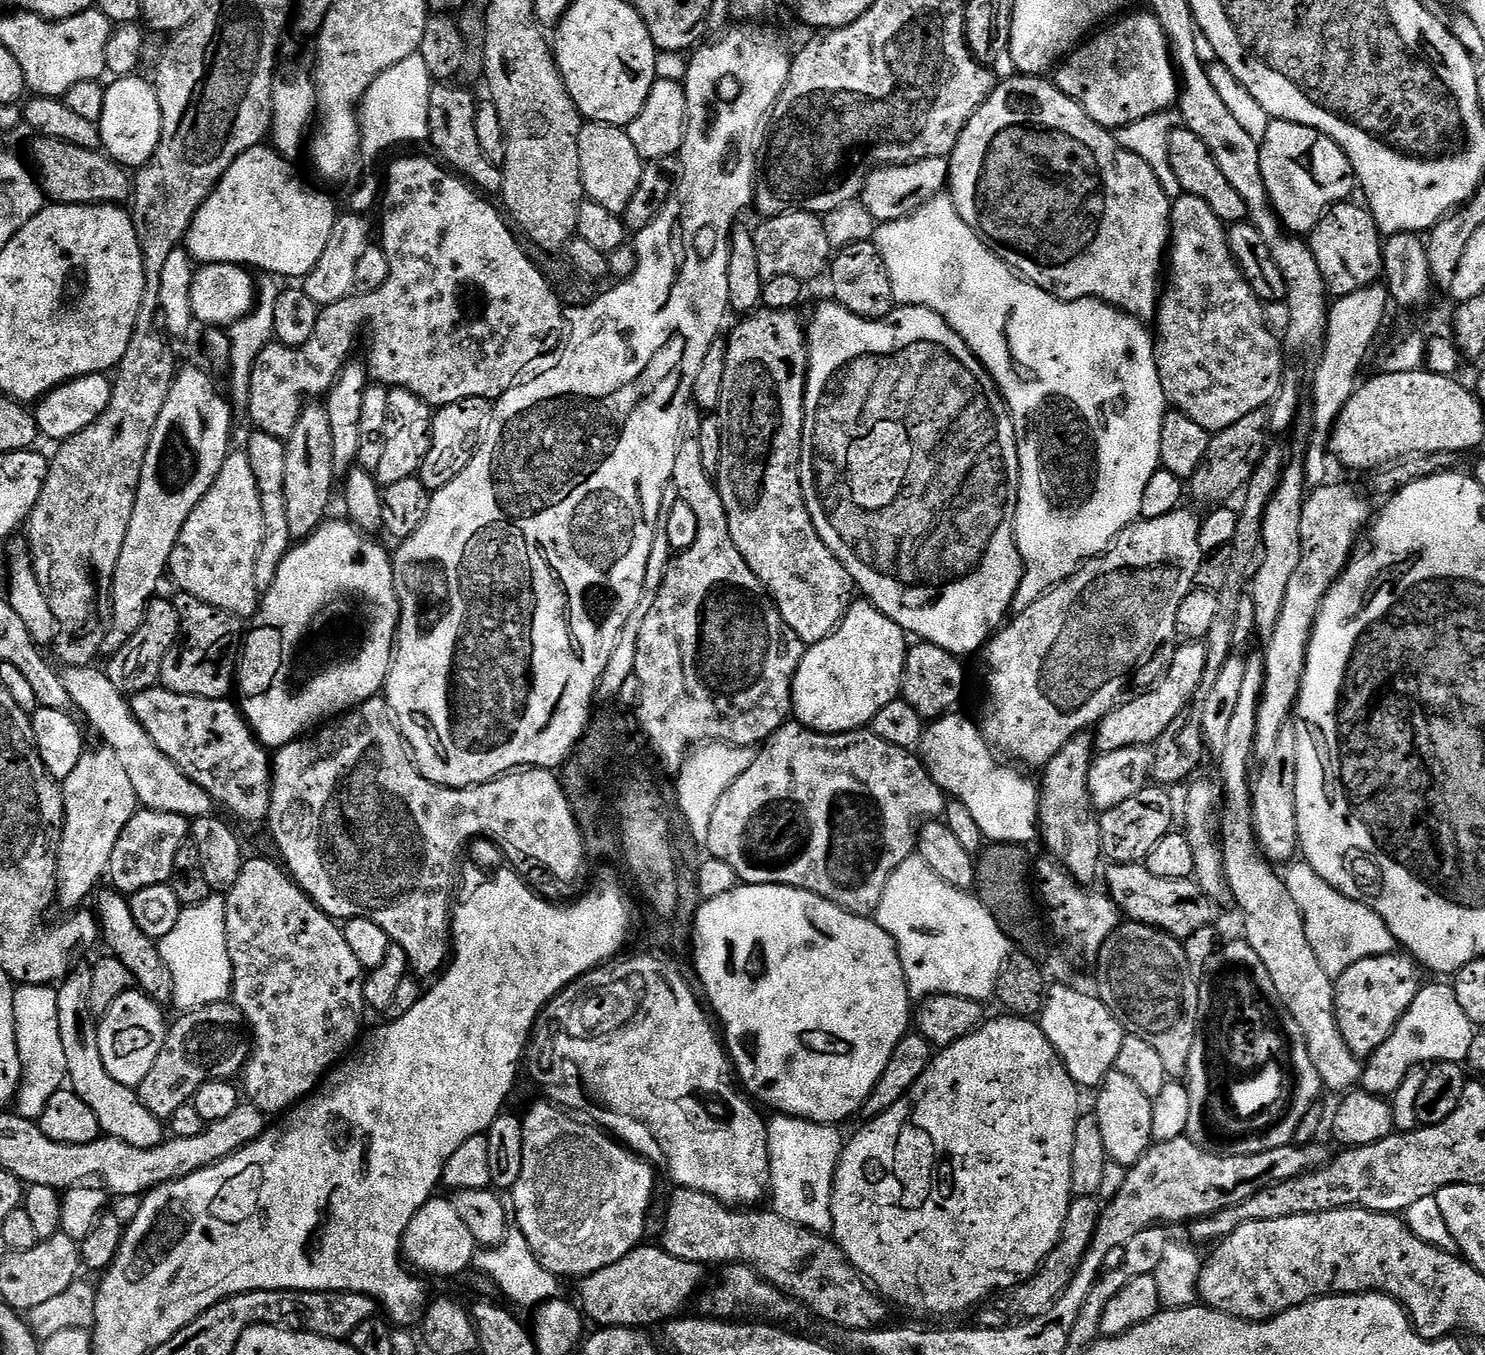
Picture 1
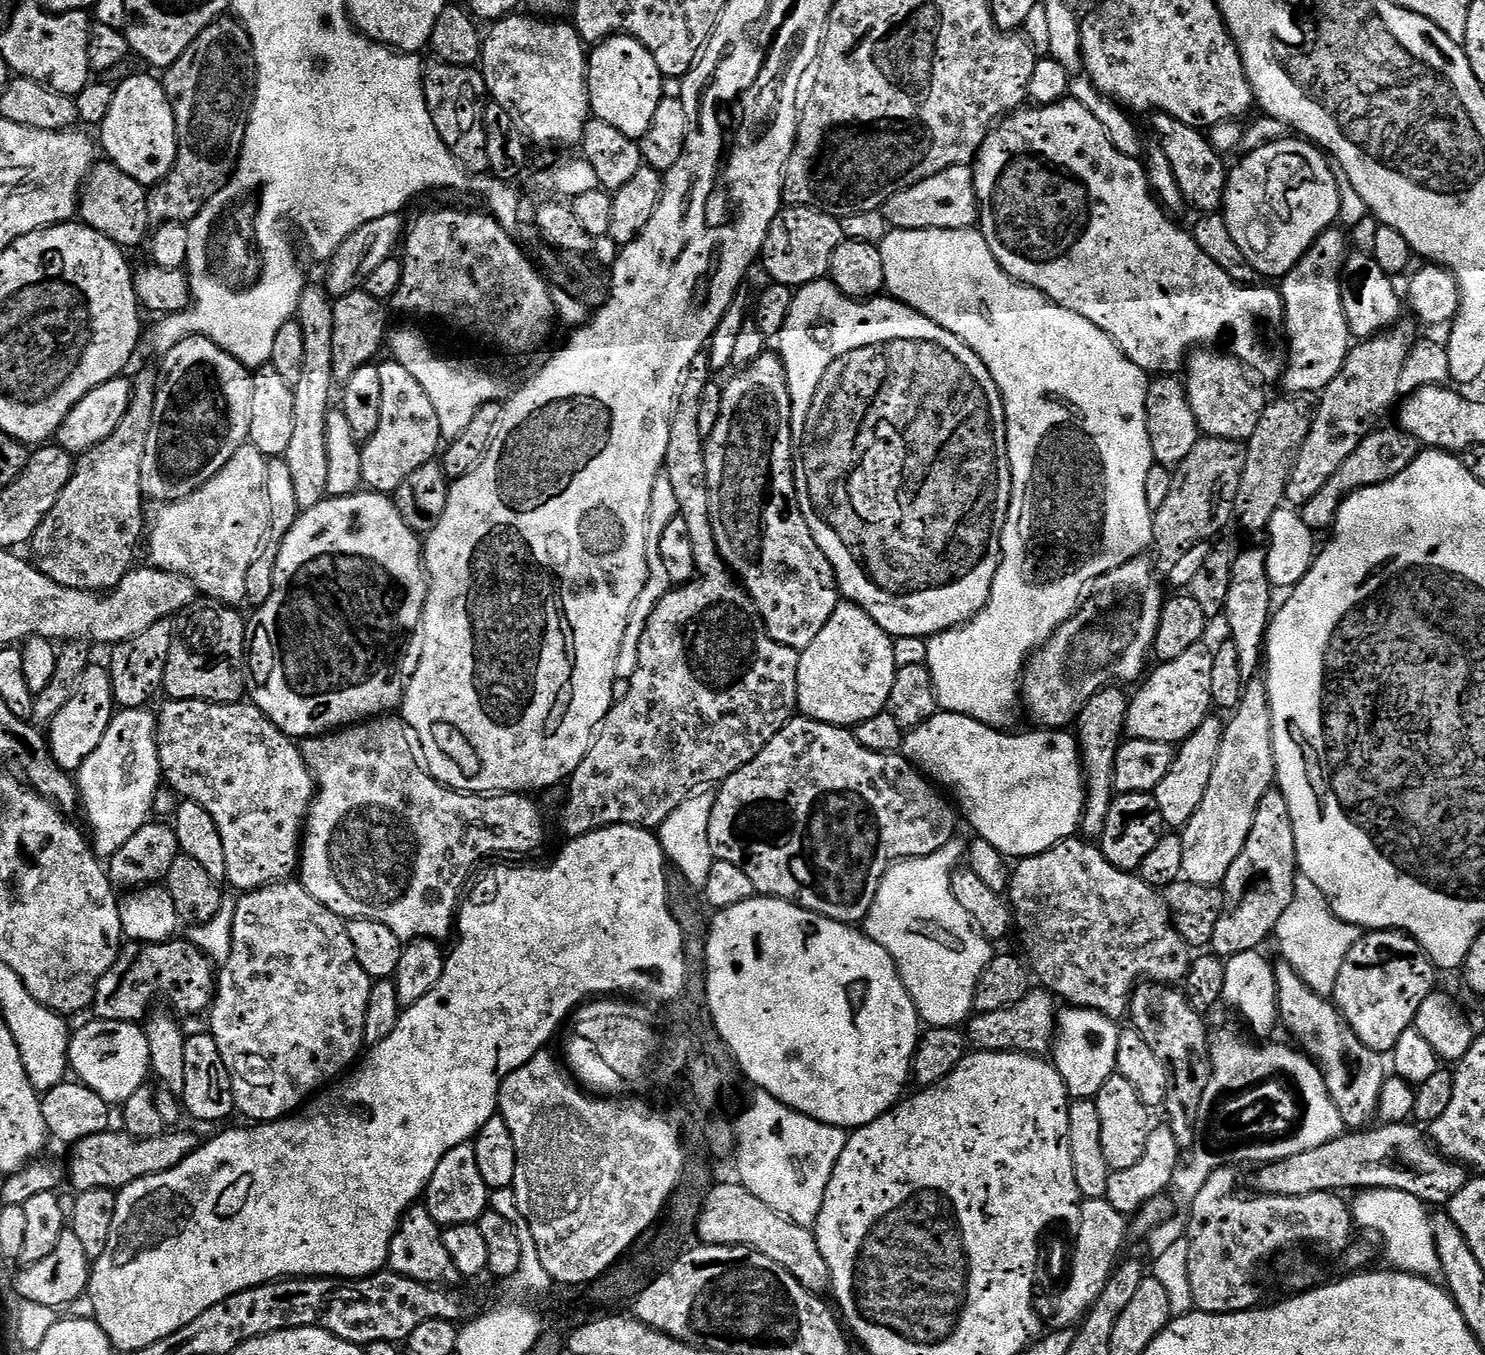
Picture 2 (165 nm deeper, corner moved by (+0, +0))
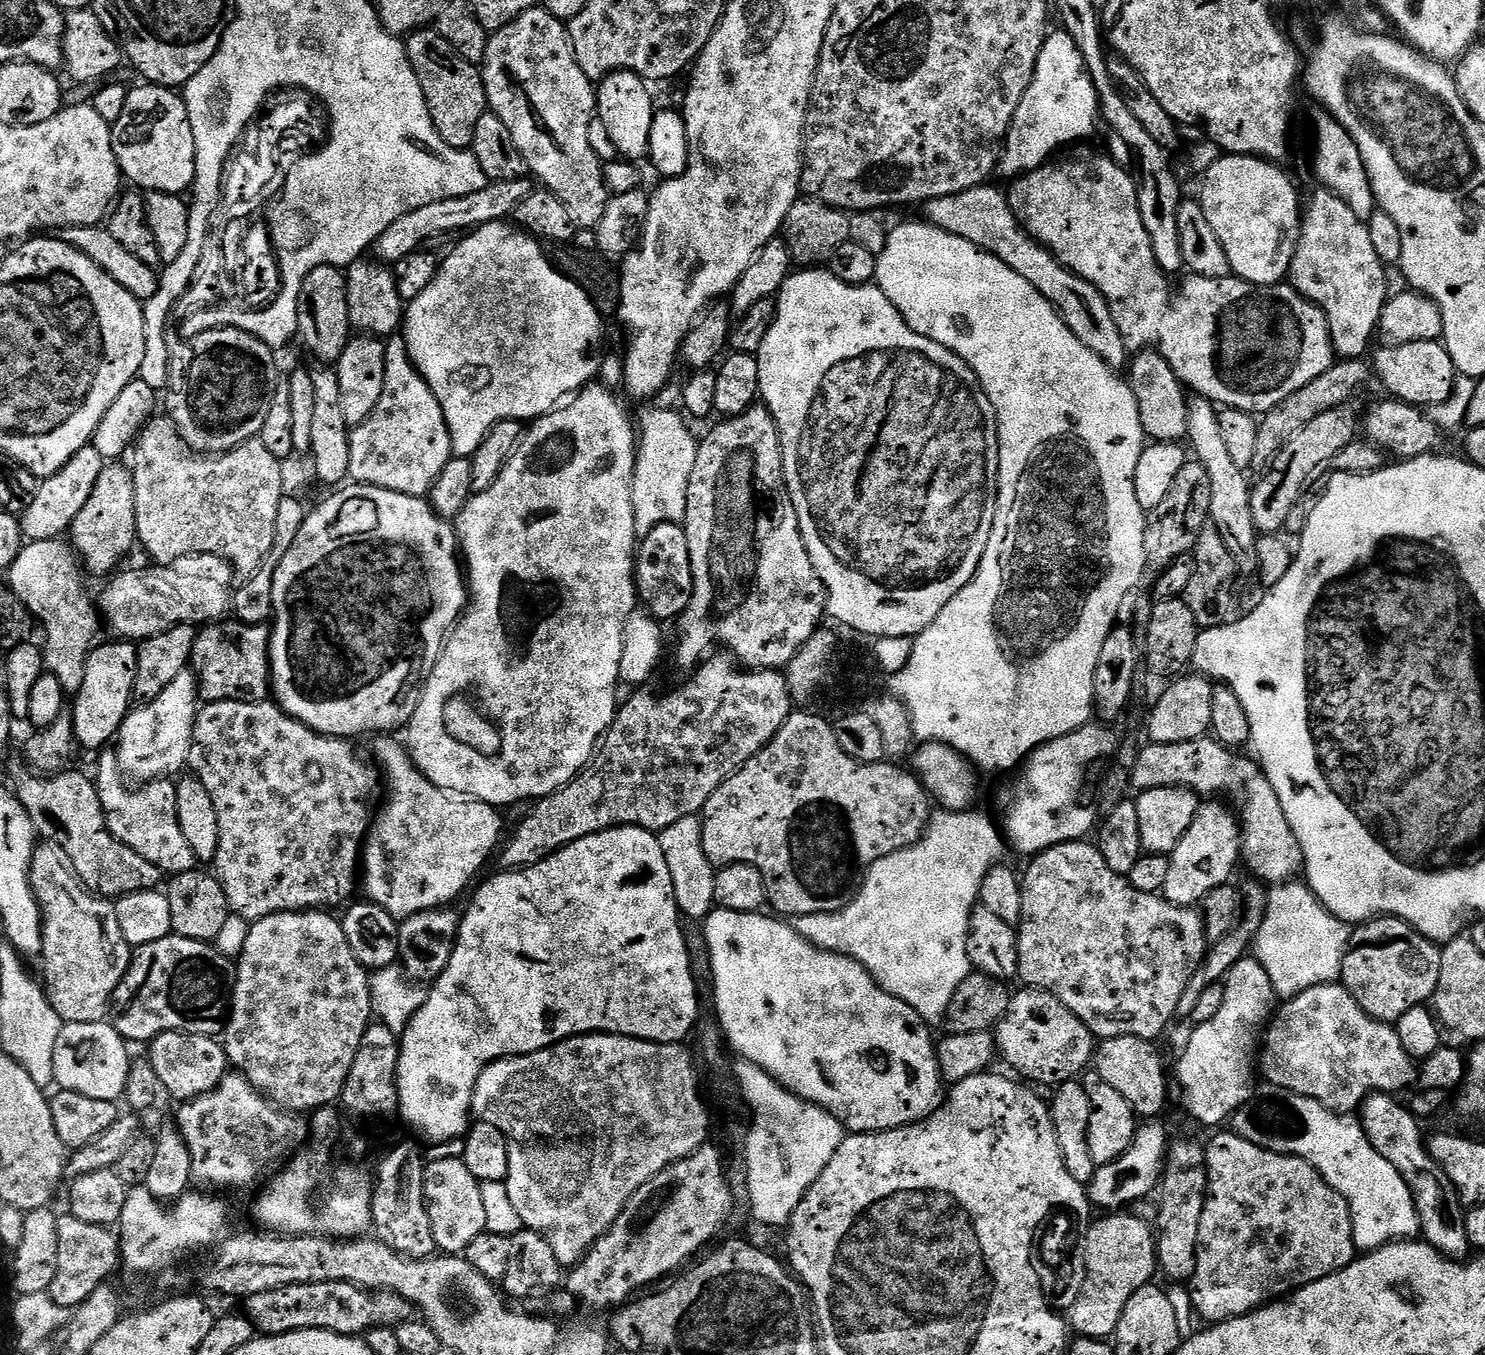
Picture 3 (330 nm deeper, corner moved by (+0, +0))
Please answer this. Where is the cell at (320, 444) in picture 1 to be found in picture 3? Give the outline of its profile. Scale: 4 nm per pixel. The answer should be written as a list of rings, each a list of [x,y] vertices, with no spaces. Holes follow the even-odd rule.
[[[327,264],[326,266],[318,266],[314,270],[310,270],[310,274],[306,274],[306,278],[302,282],[302,290],[298,294],[298,326],[296,327],[298,340],[301,340],[308,347],[309,354],[316,359],[316,362],[324,366],[335,365],[336,360],[342,358],[342,350],[346,350],[348,341],[354,332],[346,302],[347,285],[347,275],[341,269]]]

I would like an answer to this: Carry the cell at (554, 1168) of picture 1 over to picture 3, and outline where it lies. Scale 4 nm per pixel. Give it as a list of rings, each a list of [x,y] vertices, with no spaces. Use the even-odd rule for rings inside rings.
[[[590,1032],[587,1036],[572,1036],[568,1040],[560,1040],[556,1044],[551,1044],[548,1048],[543,1048],[537,1052],[531,1052],[530,1054],[522,1054],[521,1056],[507,1056],[501,1060],[495,1060],[492,1064],[487,1064],[478,1082],[476,1083],[476,1089],[474,1090],[474,1098],[472,1099],[472,1116],[477,1121],[488,1120],[490,1126],[498,1126],[498,1130],[502,1130],[502,1134],[508,1140],[508,1149],[510,1150],[510,1170],[508,1171],[508,1178],[506,1181],[507,1188],[509,1190],[511,1204],[518,1210],[518,1215],[521,1218],[523,1227],[530,1232],[537,1232],[542,1234],[542,1238],[546,1238],[546,1242],[550,1242],[550,1250],[554,1250],[554,1258],[558,1258],[558,1262],[561,1266],[575,1266],[579,1264],[585,1254],[591,1250],[596,1244],[597,1240],[601,1240],[603,1236],[610,1230],[610,1226],[617,1220],[622,1214],[622,1210],[626,1206],[626,1202],[630,1202],[630,1198],[640,1189],[642,1186],[646,1186],[646,1182],[650,1182],[650,1178],[654,1178],[662,1171],[663,1168],[669,1168],[674,1162],[679,1160],[685,1160],[687,1156],[692,1156],[698,1151],[699,1148],[705,1147],[706,1141],[704,1140],[708,1136],[708,1116],[710,1120],[710,1112],[706,1107],[705,1097],[702,1095],[702,1080],[698,1075],[697,1061],[694,1059],[693,1053],[684,1049],[683,1043],[679,1044],[655,1044],[649,1040],[639,1040],[633,1036],[613,1036],[607,1032]]]

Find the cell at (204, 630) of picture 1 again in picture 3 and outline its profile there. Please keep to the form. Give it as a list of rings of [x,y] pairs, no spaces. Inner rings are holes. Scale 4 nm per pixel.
[[[235,618],[213,622],[196,633],[191,672],[199,685],[199,699],[262,702],[270,696],[272,665],[268,662],[268,643],[272,630],[268,624],[242,624]]]

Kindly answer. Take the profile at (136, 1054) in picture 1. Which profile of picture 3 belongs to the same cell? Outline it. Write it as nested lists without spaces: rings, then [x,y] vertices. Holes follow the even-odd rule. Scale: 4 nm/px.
[[[101,1022],[99,1024],[64,1024],[61,1034],[58,1035],[58,1042],[54,1045],[54,1062],[53,1062],[53,1078],[55,1083],[59,1085],[65,1092],[77,1092],[78,1094],[86,1094],[86,1098],[102,1098],[103,1100],[119,1101],[125,1095],[127,1090],[128,1073],[131,1071],[134,1060],[128,1057],[129,1045],[123,1036],[118,1034],[118,1030],[112,1027],[111,1023]]]

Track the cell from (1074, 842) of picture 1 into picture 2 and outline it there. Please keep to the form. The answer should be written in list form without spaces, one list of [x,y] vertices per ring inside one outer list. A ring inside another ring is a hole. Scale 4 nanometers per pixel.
[[[1109,686],[1098,690],[1086,706],[1082,706],[1079,716],[1074,721],[1074,735],[1080,749],[1080,766],[1084,770],[1084,813],[1080,819],[1079,831],[1089,841],[1099,841],[1102,830],[1106,830],[1106,818],[1110,815],[1110,806],[1118,793],[1114,782],[1114,762],[1118,758],[1118,750],[1126,739],[1124,727],[1126,726],[1126,714],[1128,713],[1129,693],[1124,693],[1120,686]]]

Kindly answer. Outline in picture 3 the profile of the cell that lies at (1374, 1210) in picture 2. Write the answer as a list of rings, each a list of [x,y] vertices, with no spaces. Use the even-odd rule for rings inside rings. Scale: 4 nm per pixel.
[[[1301,1096],[1295,1106],[1308,1124],[1308,1132],[1298,1143],[1276,1141],[1260,1128],[1252,1128],[1256,1144],[1266,1150],[1297,1156],[1310,1162],[1320,1177],[1335,1192],[1342,1194],[1342,1198],[1346,1198],[1352,1215],[1352,1233],[1357,1249],[1375,1250],[1386,1244],[1419,1237],[1420,1219],[1410,1186],[1402,1174],[1398,1174],[1398,1170],[1394,1170],[1394,1166],[1390,1166],[1390,1162],[1386,1162],[1386,1158],[1374,1150],[1374,1146],[1370,1146],[1370,1138],[1366,1138],[1359,1119],[1352,1114],[1326,1110],[1326,1106],[1305,1096]]]

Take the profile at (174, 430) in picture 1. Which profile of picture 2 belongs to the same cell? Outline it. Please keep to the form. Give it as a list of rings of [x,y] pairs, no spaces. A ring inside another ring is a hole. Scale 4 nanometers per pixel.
[[[185,336],[176,341],[166,360],[172,365],[168,368],[168,377],[162,380],[156,394],[154,406],[154,426],[146,438],[146,454],[142,454],[140,481],[145,497],[152,496],[156,502],[181,500],[194,490],[198,490],[214,474],[234,458],[234,454],[243,444],[249,443],[250,405],[254,402],[253,373],[238,358],[234,358],[222,346],[218,346],[207,336]]]

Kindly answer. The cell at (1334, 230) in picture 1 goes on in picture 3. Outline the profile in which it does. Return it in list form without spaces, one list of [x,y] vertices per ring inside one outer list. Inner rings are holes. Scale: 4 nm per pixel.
[[[1440,340],[1384,347],[1388,348],[1380,348],[1377,352],[1375,349],[1371,353],[1370,364],[1379,383],[1384,383],[1384,388],[1388,391],[1385,393],[1389,397],[1398,399],[1403,404],[1414,404],[1421,410],[1429,410],[1451,397],[1458,373],[1448,349]]]

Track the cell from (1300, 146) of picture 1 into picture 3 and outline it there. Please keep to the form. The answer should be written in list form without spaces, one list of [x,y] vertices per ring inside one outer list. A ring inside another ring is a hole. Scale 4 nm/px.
[[[1224,154],[1202,176],[1204,185],[1200,188],[1198,199],[1206,214],[1206,222],[1210,222],[1214,234],[1218,234],[1218,242],[1222,242],[1222,250],[1226,250],[1232,275],[1251,284],[1281,283],[1288,275],[1288,267],[1300,237],[1302,196],[1300,200],[1295,182],[1280,168],[1283,167],[1279,163],[1258,156]]]

